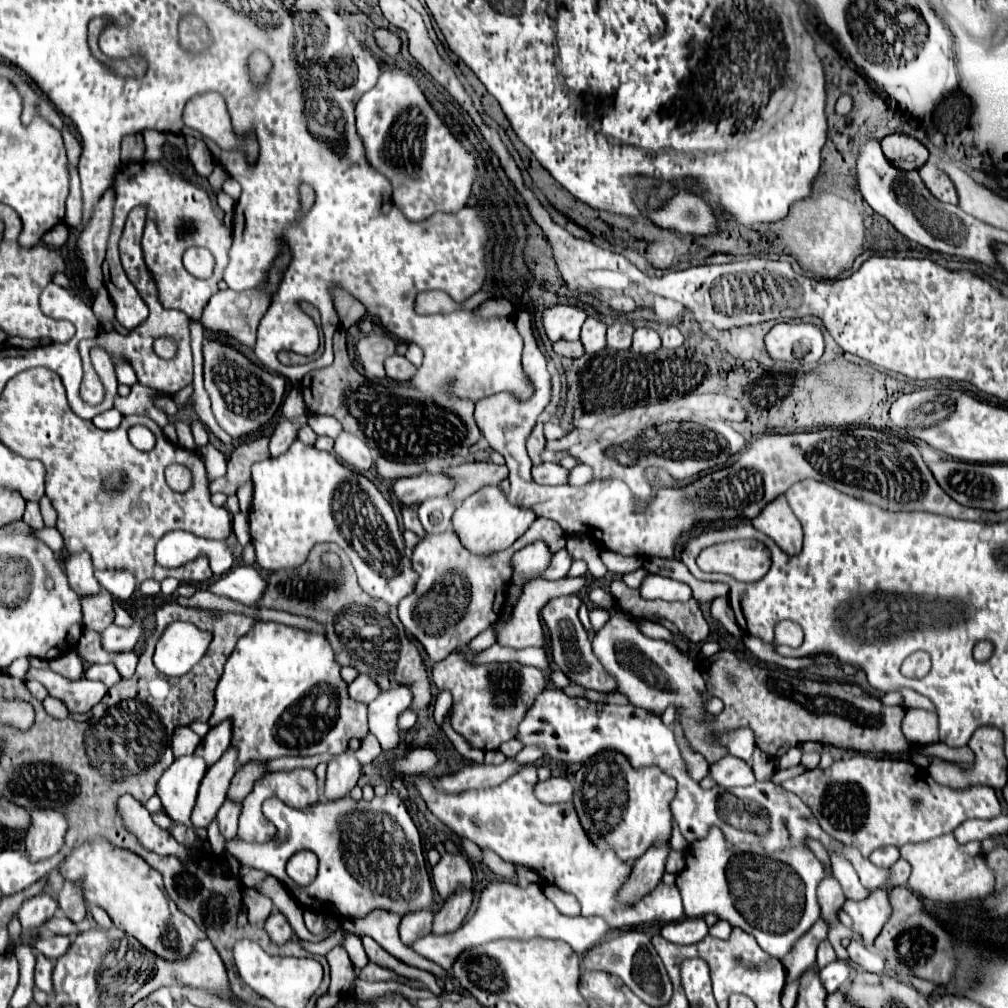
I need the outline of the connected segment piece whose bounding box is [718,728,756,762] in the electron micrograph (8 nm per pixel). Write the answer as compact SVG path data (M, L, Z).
M740 728L740 730L736 730L736 732L732 732L732 734L724 734L718 742L722 744L722 746L726 746L728 750L730 750L730 754L732 756L736 756L736 758L742 758L742 760L752 760L752 754L754 754L754 750L756 750L756 744L752 744L752 732L748 730L748 728Z

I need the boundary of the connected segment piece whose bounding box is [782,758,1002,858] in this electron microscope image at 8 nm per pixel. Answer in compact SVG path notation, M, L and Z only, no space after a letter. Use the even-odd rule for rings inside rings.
M846 758L826 770L814 768L792 780L784 780L782 786L812 810L826 834L858 848L866 858L876 848L900 848L908 842L926 842L954 832L970 818L996 818L1002 812L994 788L974 784L958 790L938 784L928 770L910 760Z

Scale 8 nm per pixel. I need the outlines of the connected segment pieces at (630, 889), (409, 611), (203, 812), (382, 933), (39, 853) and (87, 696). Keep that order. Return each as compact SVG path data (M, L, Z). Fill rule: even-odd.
M670 842L652 844L646 850L646 854L636 860L626 886L618 894L622 904L626 906L634 904L634 900L640 900L642 896L646 896L650 890L654 890L660 884L670 850L672 850Z
M538 518L534 526L530 526L528 532L514 542L514 546L504 552L496 552L494 556L474 556L470 550L462 548L462 542L452 528L442 534L426 534L414 546L412 568L418 572L418 584L414 594L406 596L398 604L398 616L404 628L424 646L432 662L440 662L450 652L462 650L474 636L496 622L510 582L510 558L516 550L532 544L534 540L548 542L554 546L554 552L566 546L562 528L548 518Z
M232 746L224 752L224 756L208 768L202 778L198 800L192 812L192 824L198 828L208 828L208 824L216 818L220 806L226 800L226 788L230 788L230 780L238 770L238 750Z
M372 910L366 918L356 918L356 920L342 920L342 926L348 932L356 932L356 936L370 936L374 938L386 952L390 952L392 956L400 958L402 962L416 966L420 970L428 970L434 976L442 976L446 974L446 970L438 968L434 962L428 962L426 958L418 956L416 952L408 950L398 936L398 924L400 924L402 916L394 914L394 912L386 912L386 910Z
M36 808L26 832L26 850L32 860L46 860L64 848L68 822L62 812Z
M30 668L28 678L44 684L48 694L62 700L70 712L88 712L92 706L96 706L104 698L108 690L102 682L92 682L86 678L72 682L72 680L66 680L64 676L58 676L52 670Z

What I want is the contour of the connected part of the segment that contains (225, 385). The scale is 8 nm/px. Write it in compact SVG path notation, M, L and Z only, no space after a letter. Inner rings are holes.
M204 340L204 386L210 394L218 424L234 440L240 440L242 436L260 430L278 414L284 400L286 380L280 374L272 374L252 364L246 356L232 350L224 342Z

